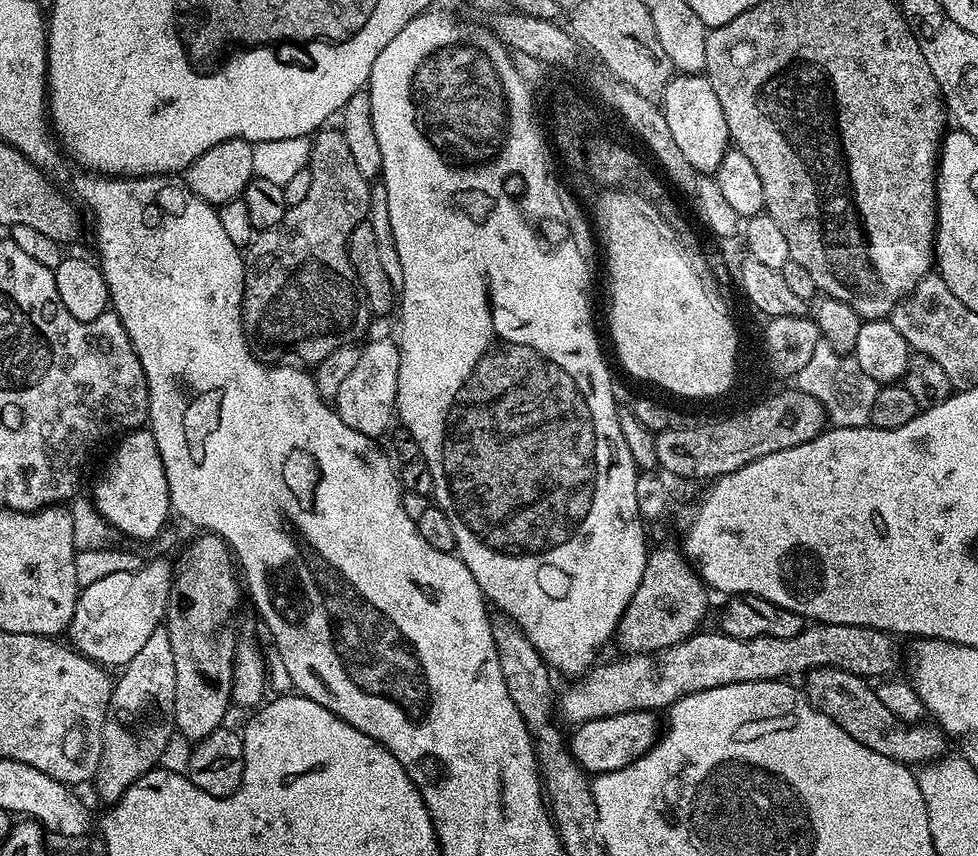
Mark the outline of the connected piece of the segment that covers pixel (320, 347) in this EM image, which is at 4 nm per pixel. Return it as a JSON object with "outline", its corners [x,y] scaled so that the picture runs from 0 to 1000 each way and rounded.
{"outline":[[[332,147],[318,160],[319,179],[314,195],[317,199],[317,222],[313,232],[296,243],[284,264],[269,268],[252,294],[248,357],[257,401],[263,408],[271,407],[276,415],[282,416],[278,418],[298,418],[311,428],[322,428],[342,414],[342,409],[371,398],[377,391],[376,377],[382,374],[372,335],[366,329],[356,300],[356,275],[375,258],[381,216],[370,208],[351,153],[339,148]]]}

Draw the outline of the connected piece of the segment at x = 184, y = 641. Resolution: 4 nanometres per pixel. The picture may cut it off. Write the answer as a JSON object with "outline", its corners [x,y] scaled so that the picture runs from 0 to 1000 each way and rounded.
{"outline":[[[210,620],[201,631],[196,631],[192,636],[192,641],[184,650],[184,655],[179,655],[178,672],[176,675],[176,688],[172,695],[172,713],[170,716],[170,732],[174,741],[174,759],[178,769],[178,801],[176,803],[176,826],[174,828],[174,836],[180,840],[180,850],[186,859],[192,863],[192,867],[199,867],[211,862],[220,850],[226,849],[230,845],[229,835],[233,832],[235,819],[237,817],[237,778],[240,773],[241,751],[243,746],[243,737],[241,738],[241,714],[245,710],[245,692],[247,696],[247,678],[243,672],[242,660],[239,658],[239,646],[233,639],[226,626],[220,626],[218,621]]]}

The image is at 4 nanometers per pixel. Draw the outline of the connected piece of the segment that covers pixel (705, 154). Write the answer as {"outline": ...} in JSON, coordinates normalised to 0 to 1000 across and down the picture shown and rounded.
{"outline":[[[688,88],[673,113],[673,125],[678,131],[681,147],[685,147],[685,158],[693,169],[693,175],[697,175],[701,189],[706,189],[713,202],[731,202],[732,195],[744,179],[746,165],[738,119],[734,119],[734,110],[730,110],[730,100],[726,100],[723,89]]]}

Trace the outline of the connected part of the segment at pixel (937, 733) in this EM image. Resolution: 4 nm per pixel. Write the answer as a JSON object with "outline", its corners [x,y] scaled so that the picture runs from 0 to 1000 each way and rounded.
{"outline":[[[829,780],[821,794],[820,807],[827,820],[845,834],[845,839],[861,848],[873,867],[881,867],[881,871],[894,876],[894,881],[906,881],[906,886],[914,886],[920,893],[944,895],[970,877],[971,864],[964,850],[953,843],[927,846],[914,839],[914,834],[902,825],[895,803],[884,791],[856,780]]]}

